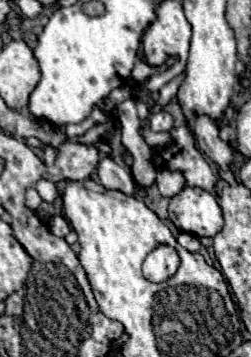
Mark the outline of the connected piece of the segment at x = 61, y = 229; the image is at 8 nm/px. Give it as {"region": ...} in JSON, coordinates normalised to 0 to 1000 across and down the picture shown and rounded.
{"region":[[[247,605],[199,611],[191,633],[199,633],[199,650],[207,650],[215,661],[231,661],[231,667],[255,667],[255,661],[279,650],[279,633],[271,633],[271,622],[263,622]]]}

